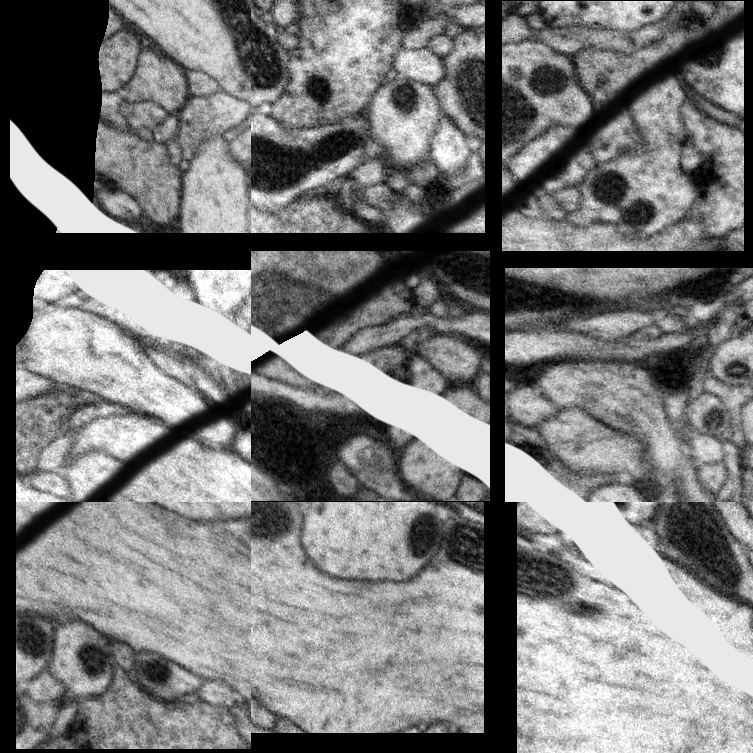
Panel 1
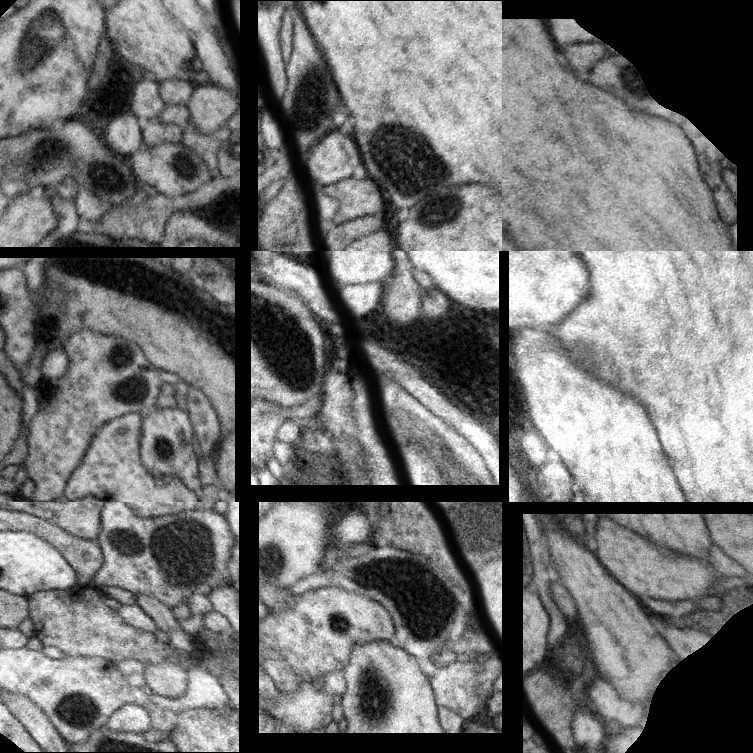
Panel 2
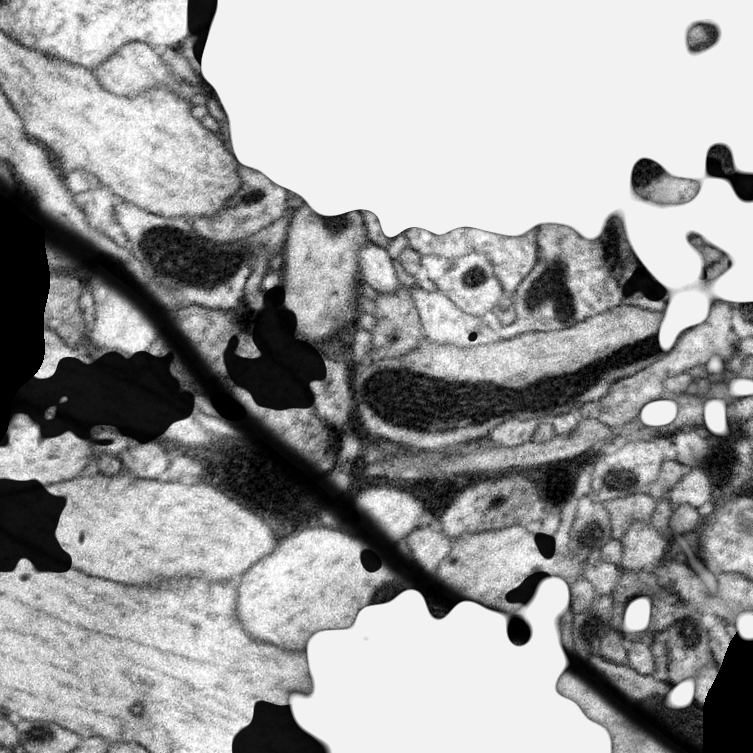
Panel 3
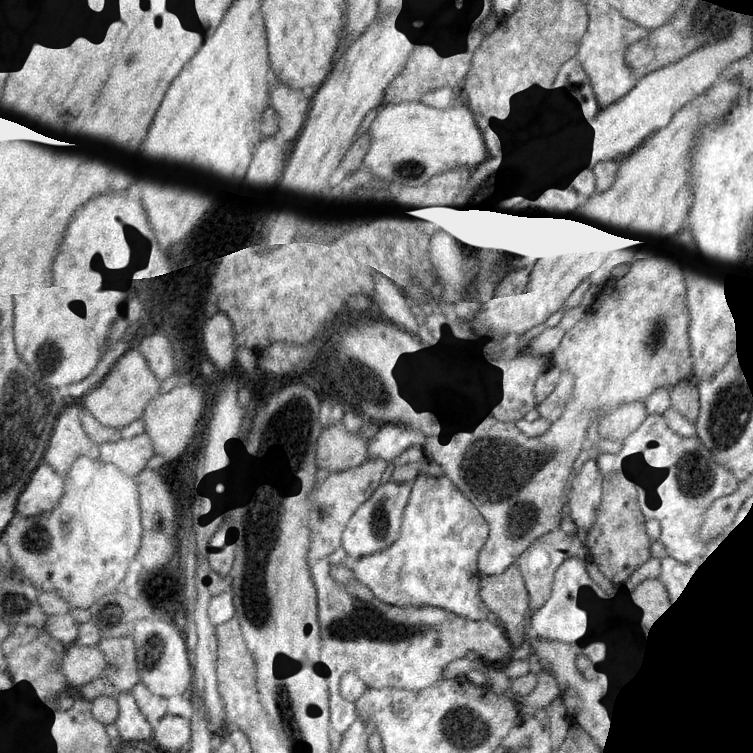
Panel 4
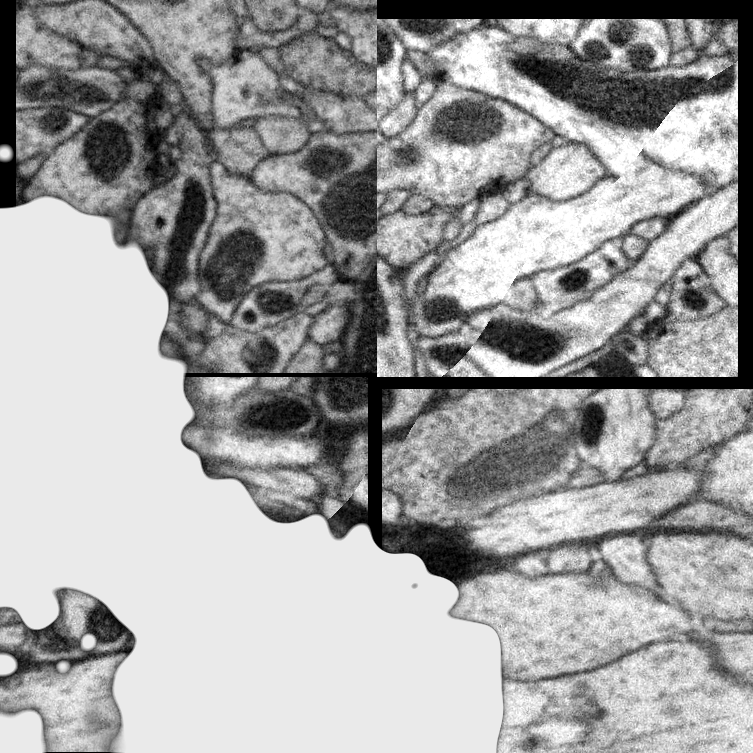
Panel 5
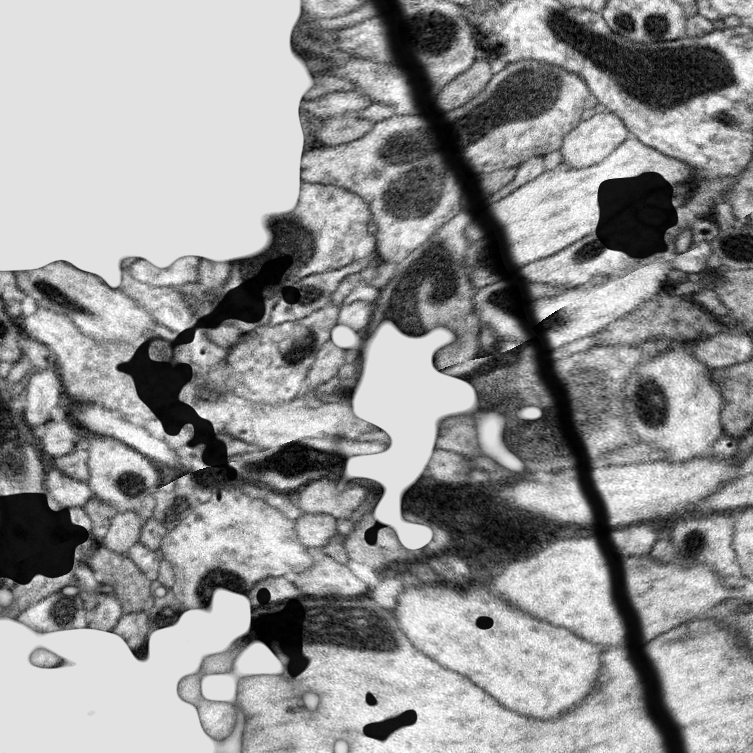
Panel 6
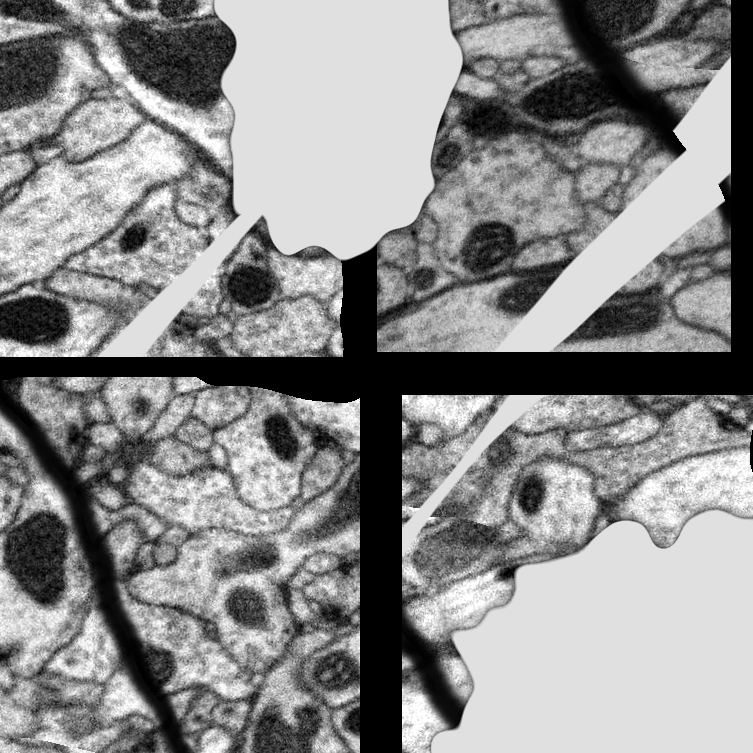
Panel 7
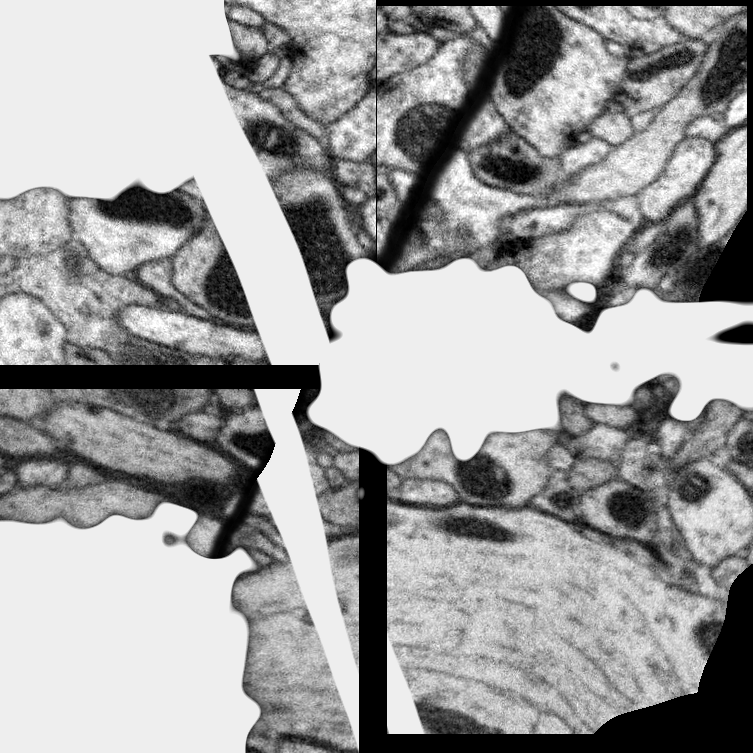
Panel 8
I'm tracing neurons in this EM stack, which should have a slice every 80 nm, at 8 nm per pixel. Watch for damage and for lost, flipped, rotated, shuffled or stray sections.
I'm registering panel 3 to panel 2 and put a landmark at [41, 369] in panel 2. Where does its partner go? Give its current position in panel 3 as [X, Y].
[620, 260]

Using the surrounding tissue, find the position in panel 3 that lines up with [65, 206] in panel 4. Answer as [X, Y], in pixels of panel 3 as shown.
[239, 658]

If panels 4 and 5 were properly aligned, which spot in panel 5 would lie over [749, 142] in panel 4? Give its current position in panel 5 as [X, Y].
[719, 109]

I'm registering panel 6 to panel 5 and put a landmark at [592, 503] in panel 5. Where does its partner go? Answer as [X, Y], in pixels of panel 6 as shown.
[672, 476]

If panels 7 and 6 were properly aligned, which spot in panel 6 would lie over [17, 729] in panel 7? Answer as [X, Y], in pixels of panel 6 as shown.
[105, 320]

